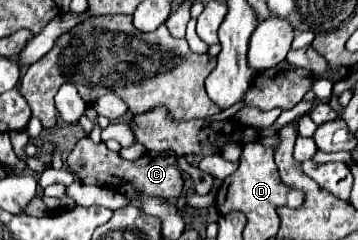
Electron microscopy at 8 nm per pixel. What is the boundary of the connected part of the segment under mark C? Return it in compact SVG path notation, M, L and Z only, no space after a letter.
M84 137L76 143L72 153L66 159L68 169L80 177L86 185L98 187L112 187L112 191L136 199L136 191L150 195L150 197L170 197L178 199L184 189L184 179L176 163L176 153L146 153L136 161L126 161L118 153L110 151L104 143L94 143L90 137Z

